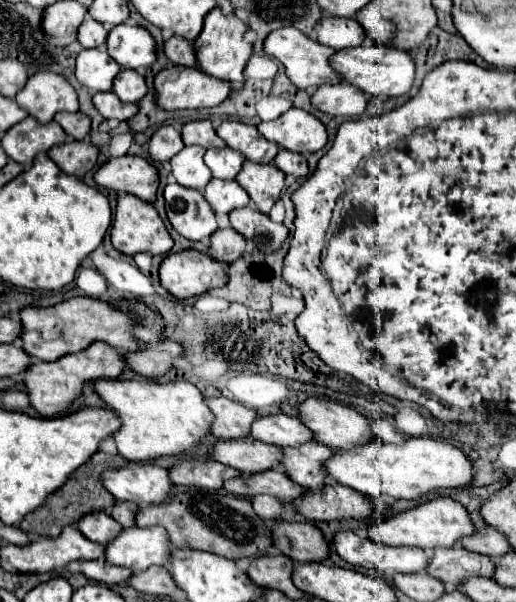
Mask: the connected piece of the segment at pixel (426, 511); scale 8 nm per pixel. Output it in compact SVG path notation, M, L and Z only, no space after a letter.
M450 497L428 501L416 509L390 517L386 521L370 527L370 537L374 541L382 541L394 547L420 547L420 549L438 549L438 547L454 547L462 537L468 537L476 531L466 507Z

